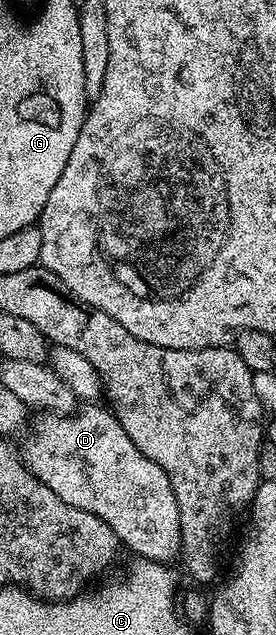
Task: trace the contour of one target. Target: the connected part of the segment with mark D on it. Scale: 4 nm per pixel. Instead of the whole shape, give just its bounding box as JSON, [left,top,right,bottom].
[22,405,180,564]

